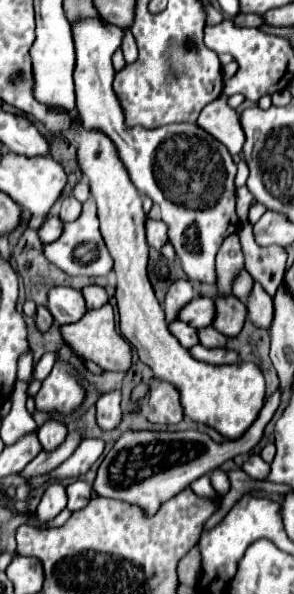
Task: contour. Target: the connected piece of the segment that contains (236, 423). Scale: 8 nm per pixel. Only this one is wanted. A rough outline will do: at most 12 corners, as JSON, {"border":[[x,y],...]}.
{"border":[[68,135],[114,259],[120,333],[184,415],[240,439],[264,407],[254,363],[208,365],[168,331],[146,213],[108,135]]}

